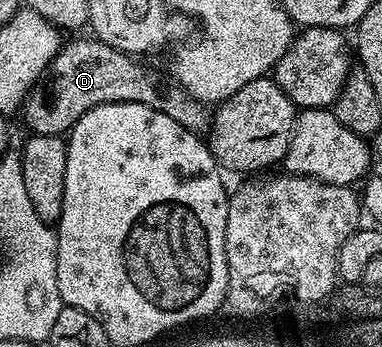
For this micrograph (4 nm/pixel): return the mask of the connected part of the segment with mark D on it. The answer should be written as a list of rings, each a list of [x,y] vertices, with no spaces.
[[[96,38],[62,43],[59,54],[49,63],[47,78],[25,98],[20,115],[25,116],[28,131],[35,136],[65,136],[87,110],[100,104],[135,102],[175,118],[179,126],[198,134],[211,128],[211,108],[176,82],[164,80],[145,62],[127,52],[120,52]]]

